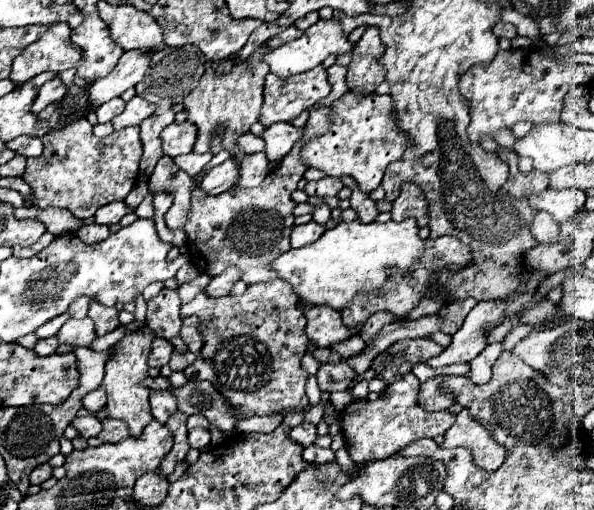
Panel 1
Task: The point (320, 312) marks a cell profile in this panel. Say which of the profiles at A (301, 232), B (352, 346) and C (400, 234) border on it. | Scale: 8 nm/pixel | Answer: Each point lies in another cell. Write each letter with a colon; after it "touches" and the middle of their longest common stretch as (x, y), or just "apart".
A: apart
B: touches (344, 339)
C: touches (325, 305)

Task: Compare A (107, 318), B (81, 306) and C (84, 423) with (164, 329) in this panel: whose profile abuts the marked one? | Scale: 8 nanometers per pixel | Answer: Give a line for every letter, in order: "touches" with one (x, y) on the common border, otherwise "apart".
A: apart
B: apart
C: apart

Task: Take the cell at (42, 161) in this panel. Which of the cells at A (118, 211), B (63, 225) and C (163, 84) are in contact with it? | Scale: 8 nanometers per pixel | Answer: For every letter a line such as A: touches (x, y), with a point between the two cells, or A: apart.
A: touches (107, 203)
B: touches (58, 208)
C: touches (142, 151)

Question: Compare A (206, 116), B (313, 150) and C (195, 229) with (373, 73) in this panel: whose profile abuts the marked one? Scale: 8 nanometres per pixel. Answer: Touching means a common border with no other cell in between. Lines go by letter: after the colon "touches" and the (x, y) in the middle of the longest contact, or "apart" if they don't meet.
A: apart
B: touches (360, 93)
C: touches (346, 79)

